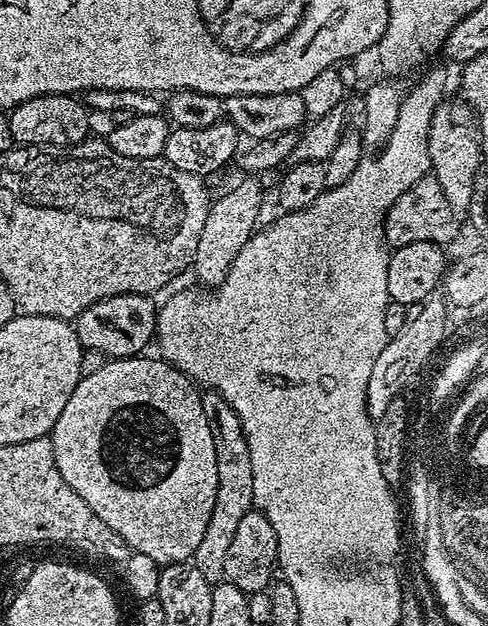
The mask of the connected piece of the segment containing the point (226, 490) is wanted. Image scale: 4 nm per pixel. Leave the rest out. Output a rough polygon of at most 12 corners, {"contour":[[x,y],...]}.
{"contour":[[204,390],[217,449],[217,501],[193,562],[224,578],[253,509],[253,457],[229,401]]}

